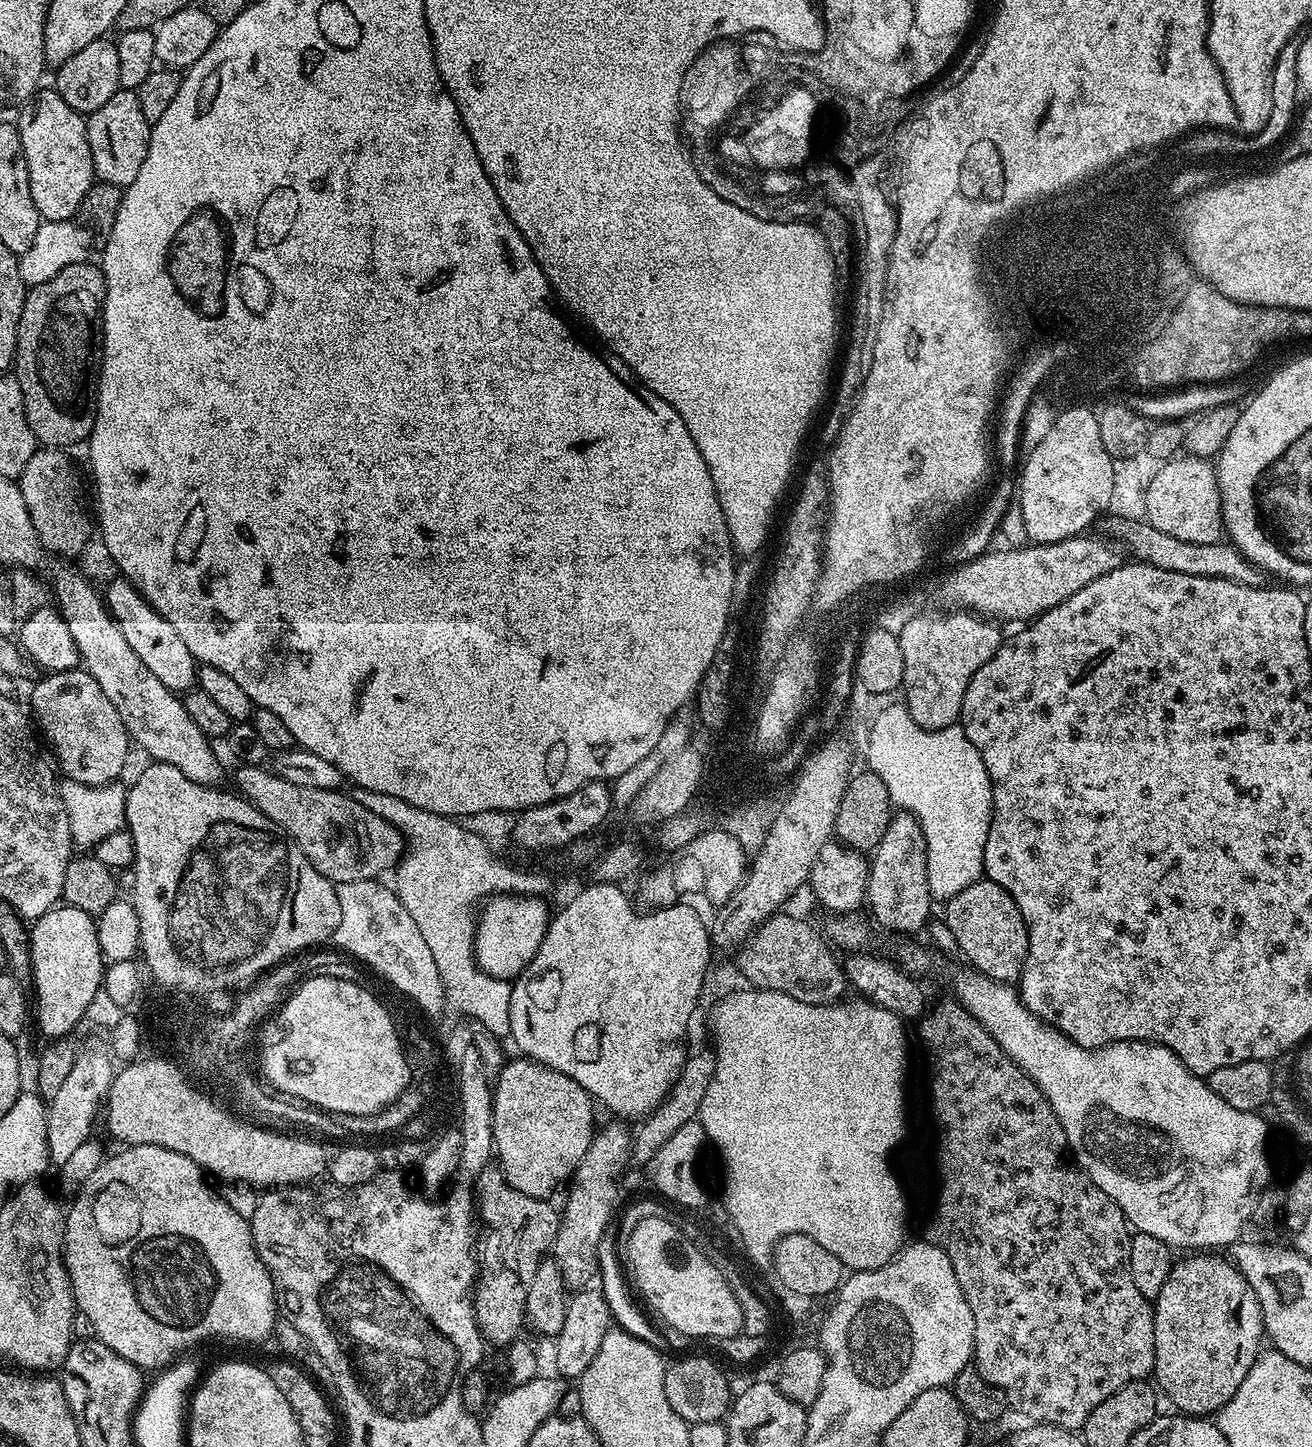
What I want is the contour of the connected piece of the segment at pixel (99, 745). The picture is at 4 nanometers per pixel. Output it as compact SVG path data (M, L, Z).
M82 668L47 673L42 678L32 690L30 710L41 737L50 744L61 763L63 775L84 785L117 781L132 743L118 710L111 705L98 682Z

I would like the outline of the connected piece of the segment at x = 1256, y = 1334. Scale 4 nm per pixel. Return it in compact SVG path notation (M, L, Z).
M1188 1254L1185 1260L1177 1259L1162 1290L1154 1297L1154 1380L1159 1391L1163 1395L1165 1392L1169 1402L1176 1407L1173 1409L1185 1416L1208 1418L1219 1413L1226 1402L1234 1398L1238 1386L1242 1386L1242 1378L1246 1378L1262 1351L1260 1339L1263 1341L1266 1336L1262 1310L1254 1290L1231 1259L1223 1256L1223 1260L1216 1255L1220 1254Z

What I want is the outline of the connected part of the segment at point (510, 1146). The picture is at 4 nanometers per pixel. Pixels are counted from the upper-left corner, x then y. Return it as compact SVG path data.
M509 1059L494 1080L492 1089L494 1156L500 1171L504 1174L504 1181L511 1184L514 1190L543 1200L551 1197L551 1192L560 1183L563 1185L571 1181L572 1172L582 1162L597 1127L596 1116L592 1113L594 1101L582 1085L573 1083L572 1088L568 1088L569 1077L562 1075L558 1070L539 1064L536 1060L519 1059Z

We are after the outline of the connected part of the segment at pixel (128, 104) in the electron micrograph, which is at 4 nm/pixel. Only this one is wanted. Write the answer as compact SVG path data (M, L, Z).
M132 90L116 92L106 106L87 113L86 123L95 179L122 190L127 188L138 178L138 170L142 170L142 162L146 162L146 150L150 150L152 124L146 114L142 114L139 95Z

